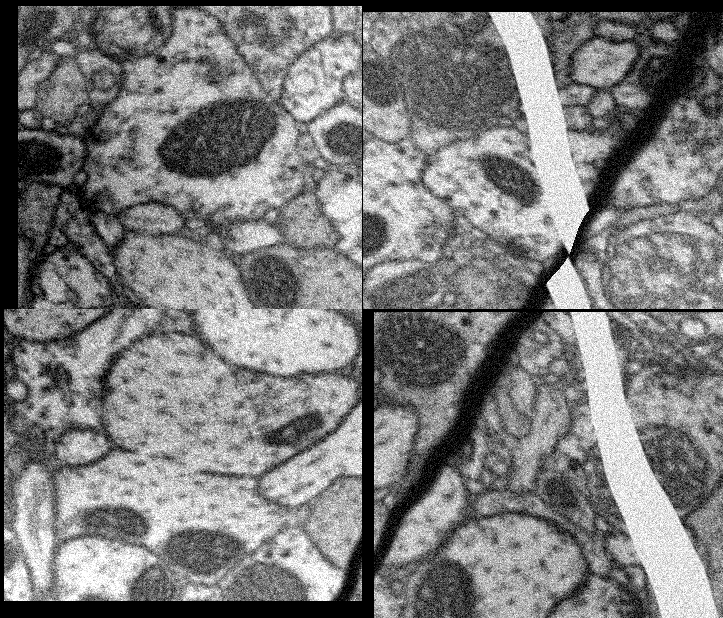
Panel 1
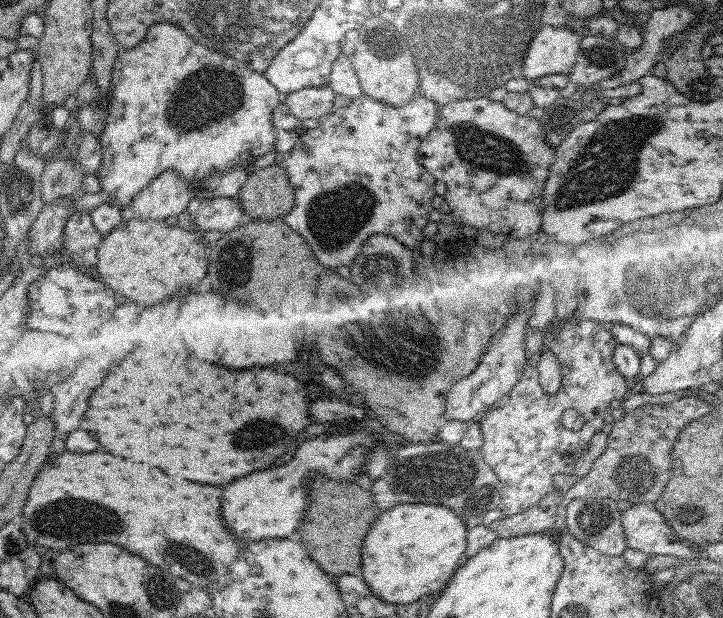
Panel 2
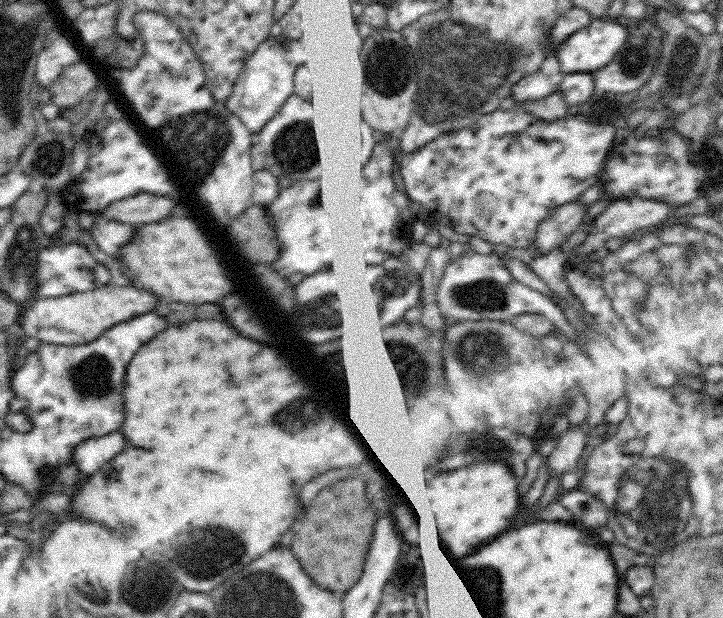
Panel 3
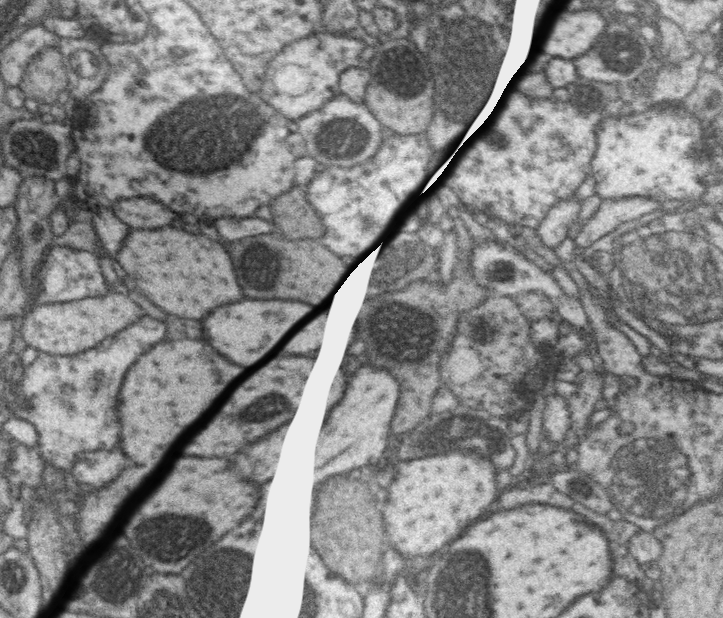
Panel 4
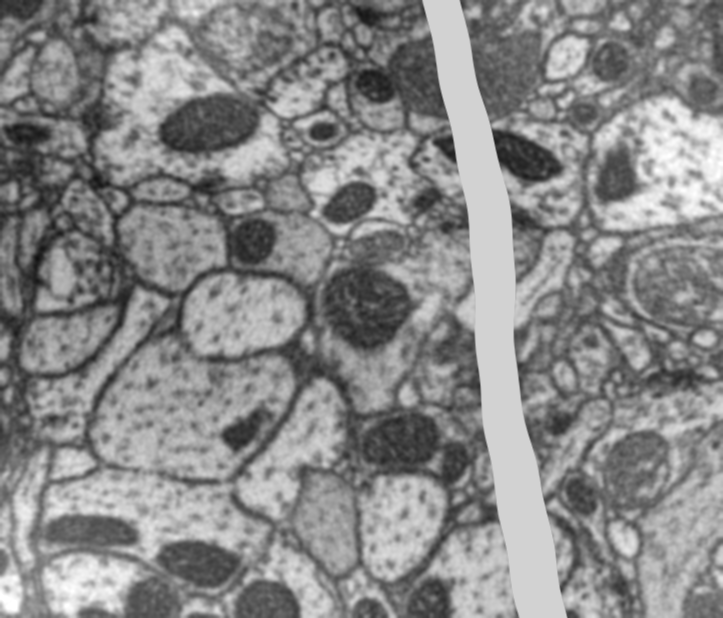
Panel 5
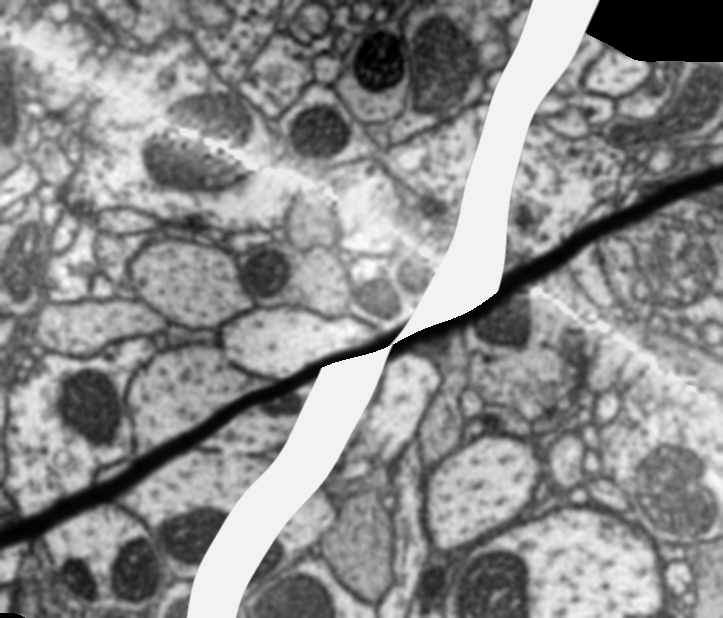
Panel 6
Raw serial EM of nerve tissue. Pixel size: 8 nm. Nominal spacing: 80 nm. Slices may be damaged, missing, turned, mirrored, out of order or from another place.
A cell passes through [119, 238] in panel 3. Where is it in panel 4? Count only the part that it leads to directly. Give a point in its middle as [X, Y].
[112, 232]

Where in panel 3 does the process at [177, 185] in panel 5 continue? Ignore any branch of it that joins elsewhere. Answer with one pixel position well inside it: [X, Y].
[143, 210]

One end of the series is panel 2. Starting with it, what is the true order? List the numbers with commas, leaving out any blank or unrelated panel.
2, 5, 1, 4, 3, 6

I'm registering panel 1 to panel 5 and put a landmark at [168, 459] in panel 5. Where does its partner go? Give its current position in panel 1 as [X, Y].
[184, 449]

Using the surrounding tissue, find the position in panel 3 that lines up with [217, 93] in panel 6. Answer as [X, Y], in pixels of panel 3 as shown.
[204, 112]

